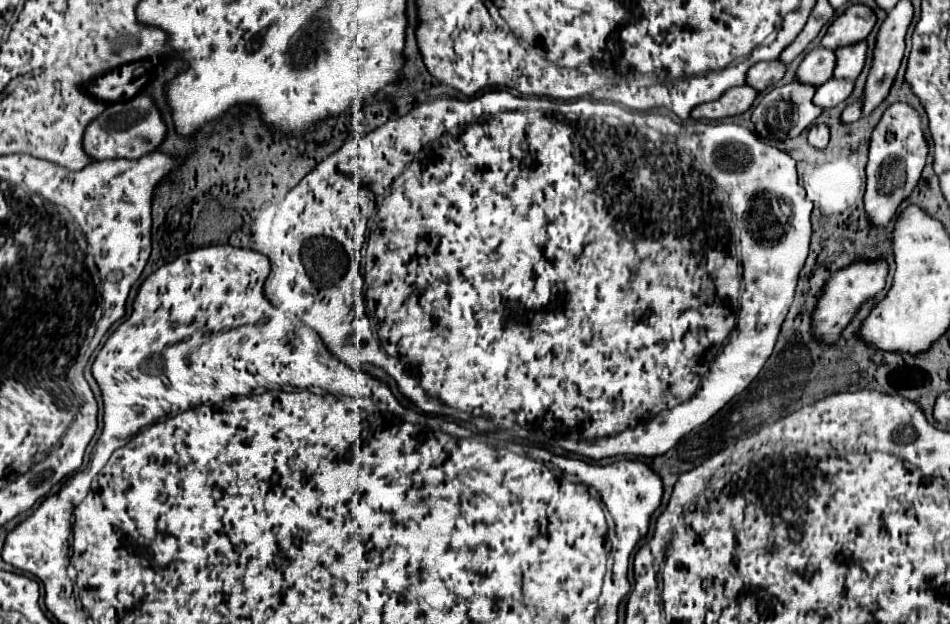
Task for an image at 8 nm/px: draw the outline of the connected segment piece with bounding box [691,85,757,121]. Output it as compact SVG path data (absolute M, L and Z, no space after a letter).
M749 85L733 87L733 89L725 91L721 99L717 99L713 103L703 103L697 109L693 109L691 117L693 119L709 119L709 121L733 117L733 115L745 113L753 105L755 97L757 97L757 89L753 89Z

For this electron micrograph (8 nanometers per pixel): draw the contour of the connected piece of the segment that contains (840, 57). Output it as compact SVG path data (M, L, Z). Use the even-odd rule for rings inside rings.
M859 41L857 45L841 47L835 53L837 53L837 69L833 75L841 79L857 79L865 67L867 41Z

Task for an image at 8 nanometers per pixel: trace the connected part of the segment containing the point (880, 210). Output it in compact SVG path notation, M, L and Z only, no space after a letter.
M891 103L871 135L869 161L867 161L867 191L865 211L875 225L887 225L895 215L899 203L915 189L921 169L925 165L929 147L921 129L921 117L909 103Z

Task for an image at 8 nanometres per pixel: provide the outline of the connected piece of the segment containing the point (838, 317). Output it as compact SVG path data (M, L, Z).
M877 261L877 263L855 263L851 267L845 267L841 271L837 271L829 279L829 283L825 287L825 293L823 293L821 301L817 303L817 311L813 313L817 339L819 341L837 341L841 331L847 327L847 323L857 313L859 305L885 287L885 277L887 277L887 265L883 261Z

